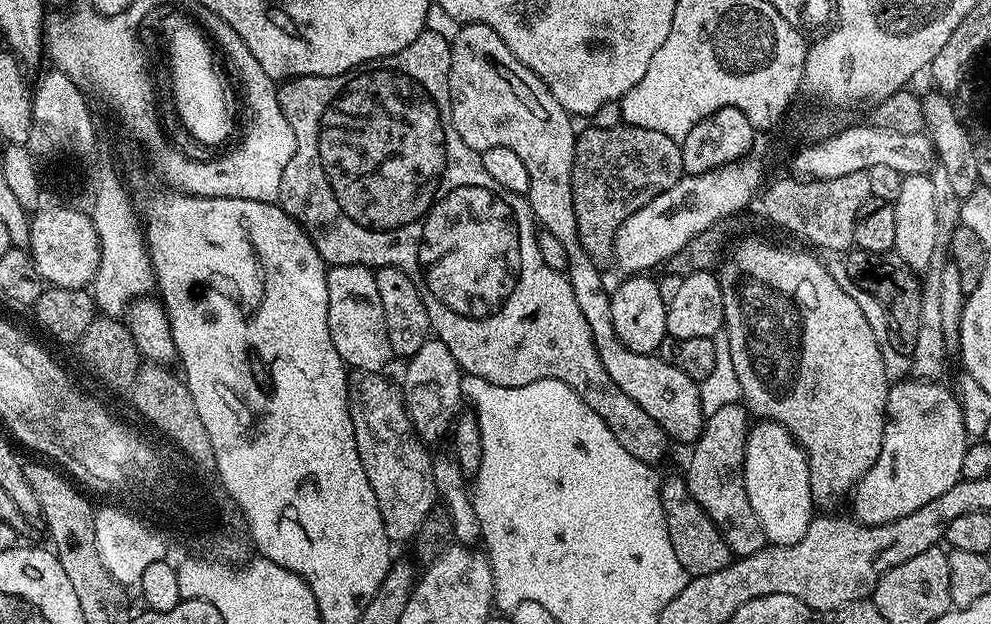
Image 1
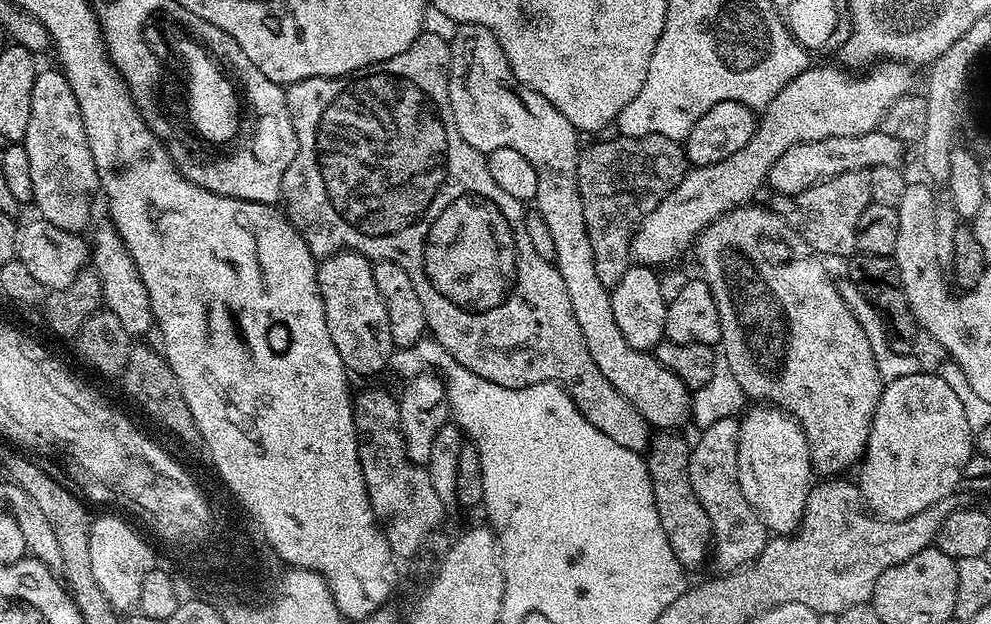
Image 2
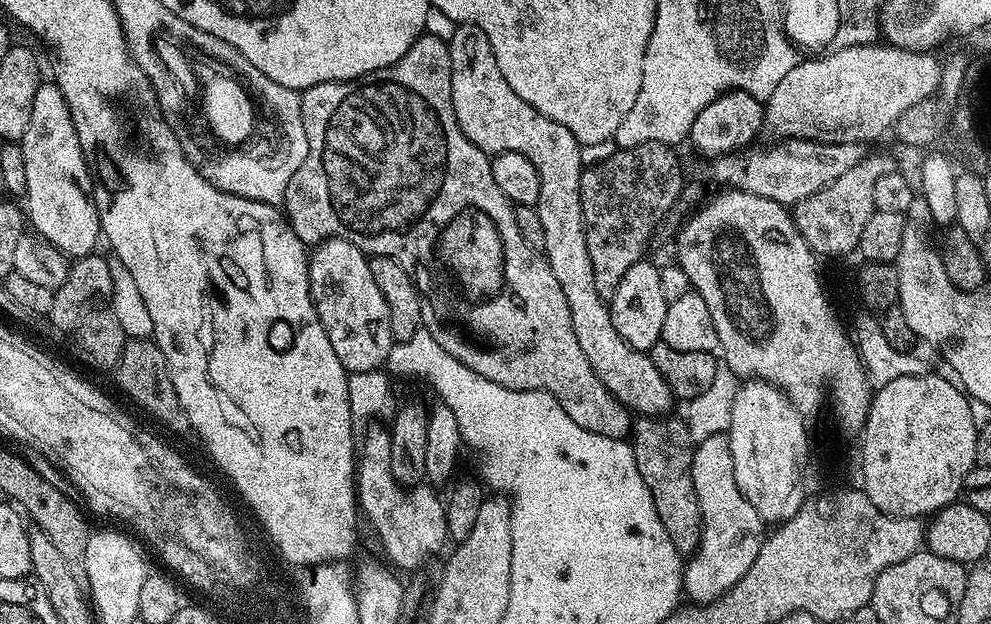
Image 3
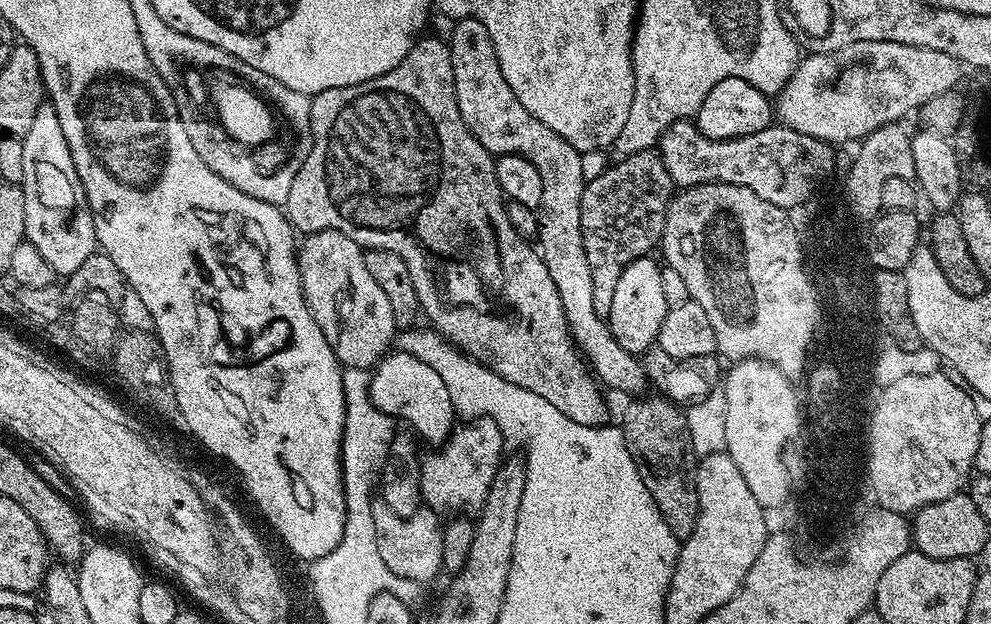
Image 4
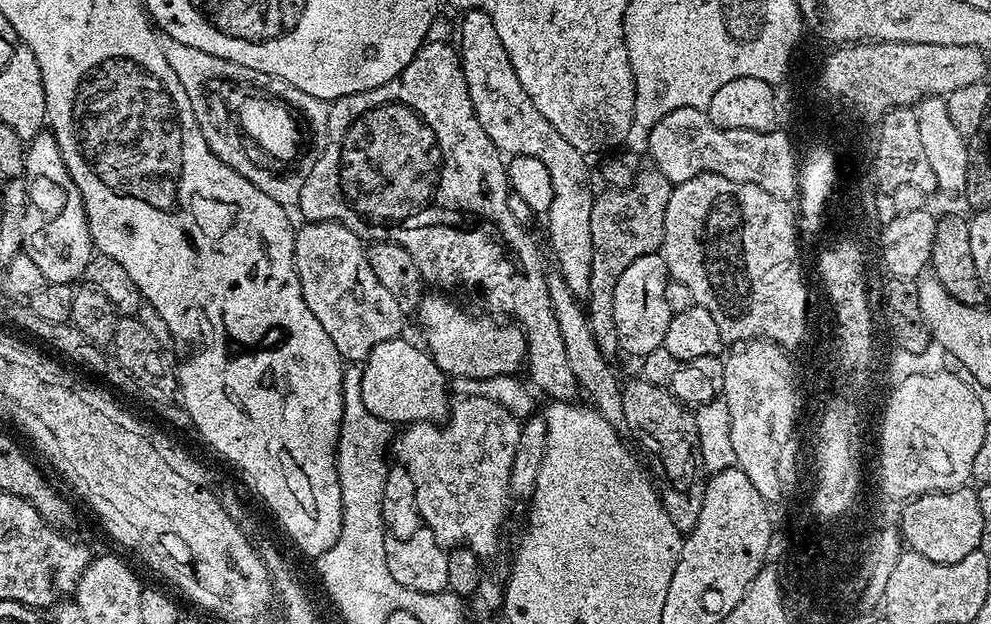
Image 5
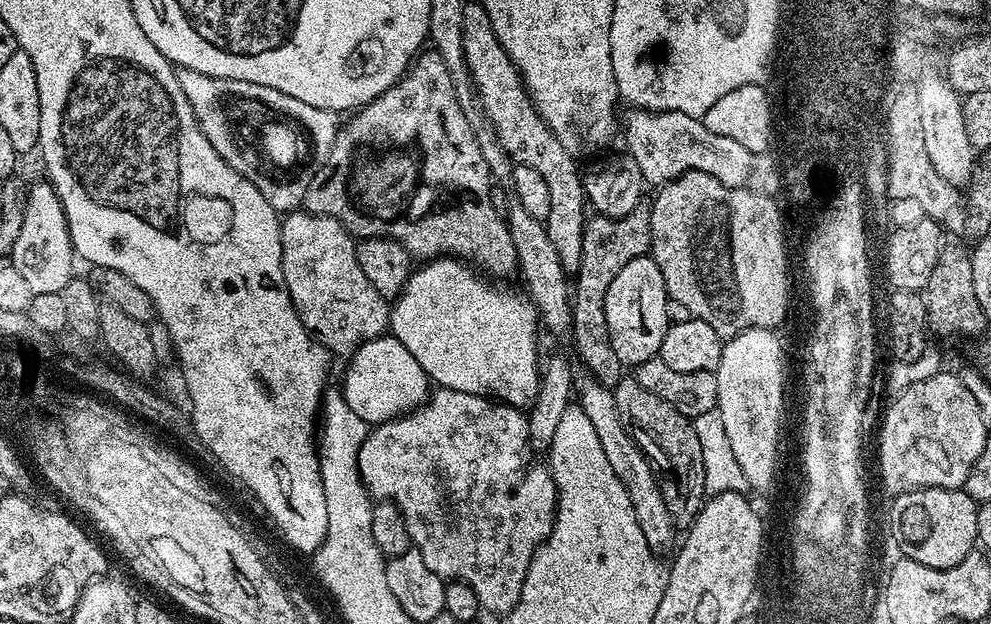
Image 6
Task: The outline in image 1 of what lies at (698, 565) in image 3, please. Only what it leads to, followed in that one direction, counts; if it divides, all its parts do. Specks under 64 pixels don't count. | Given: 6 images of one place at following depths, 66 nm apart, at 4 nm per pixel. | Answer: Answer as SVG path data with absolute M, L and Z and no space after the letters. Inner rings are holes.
M743 403L714 410L714 414L706 417L700 437L691 445L692 457L686 471L690 494L718 526L736 558L749 556L766 546L762 526L758 526L758 518L754 518L754 510L750 510L750 498L746 498L744 485L744 455L749 427L750 413Z

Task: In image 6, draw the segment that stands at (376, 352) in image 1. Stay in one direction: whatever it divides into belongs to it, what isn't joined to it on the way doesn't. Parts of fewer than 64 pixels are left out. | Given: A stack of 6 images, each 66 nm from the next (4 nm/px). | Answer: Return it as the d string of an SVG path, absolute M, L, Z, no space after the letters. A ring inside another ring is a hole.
M299 211L285 215L280 226L284 270L289 281L296 280L294 296L299 311L320 327L319 335L333 349L355 353L360 345L389 331L389 301L373 286L357 261L357 241L352 233L334 218Z

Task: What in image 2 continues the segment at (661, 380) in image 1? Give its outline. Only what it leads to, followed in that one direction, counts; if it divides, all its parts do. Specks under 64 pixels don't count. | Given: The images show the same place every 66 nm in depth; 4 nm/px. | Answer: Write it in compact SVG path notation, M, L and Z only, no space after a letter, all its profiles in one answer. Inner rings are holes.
M461 24L457 27L454 38L450 43L452 57L450 58L450 70L448 71L448 89L450 90L450 110L454 114L454 126L458 126L458 134L462 134L462 138L466 138L466 142L470 142L470 146L474 146L478 151L487 154L503 148L518 150L518 154L526 154L526 162L530 162L530 166L534 166L534 174L538 174L538 190L536 191L534 207L540 211L540 216L544 219L544 228L548 231L549 238L552 239L552 252L556 255L554 263L558 274L562 274L562 286L566 286L566 294L570 294L570 306L574 310L574 318L578 318L578 326L582 329L582 338L586 338L586 350L590 350L590 358L594 358L594 366L598 366L598 370L602 370L606 382L610 382L610 386L614 386L614 390L618 390L618 394L622 394L622 398L626 398L626 402L630 402L635 406L638 414L642 414L642 418L646 418L653 429L676 430L681 427L679 424L686 422L688 424L692 410L692 398L689 388L682 382L682 378L678 378L678 374L674 374L666 366L662 366L662 362L658 362L651 351L640 352L637 348L632 348L630 342L626 342L626 338L622 338L622 330L618 330L618 321L614 319L611 291L606 286L602 286L602 282L598 282L598 270L594 270L594 249L590 246L590 234L586 234L586 218L582 214L582 198L580 197L578 178L576 177L582 144L576 141L578 133L575 126L558 110L554 110L554 106L550 102L546 102L546 98L542 98L542 94L538 94L534 90L530 90L525 84L518 82L518 78L512 73L512 67L502 50L502 46L498 46L498 38L494 38L494 34L486 26Z

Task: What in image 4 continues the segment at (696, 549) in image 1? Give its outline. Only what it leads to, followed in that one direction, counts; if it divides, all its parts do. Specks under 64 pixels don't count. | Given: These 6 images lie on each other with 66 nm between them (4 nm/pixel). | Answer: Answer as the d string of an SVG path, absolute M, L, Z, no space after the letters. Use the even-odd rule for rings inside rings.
M645 394L627 401L622 431L646 489L653 495L666 525L683 542L692 535L700 516L690 430L683 407L673 404L663 395L652 395Z

